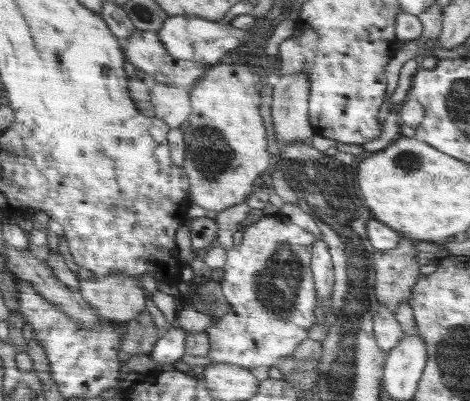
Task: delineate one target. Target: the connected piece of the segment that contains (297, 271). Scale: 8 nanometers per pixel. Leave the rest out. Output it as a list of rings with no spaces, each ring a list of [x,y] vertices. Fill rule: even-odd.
[[[284,214],[265,215],[259,222],[243,229],[241,244],[226,253],[223,266],[221,292],[231,304],[232,311],[218,318],[217,324],[207,328],[211,346],[207,356],[211,363],[229,363],[245,369],[257,366],[276,366],[282,357],[295,353],[295,347],[309,338],[308,332],[314,324],[317,308],[311,250],[316,238],[308,228],[297,226]]]

